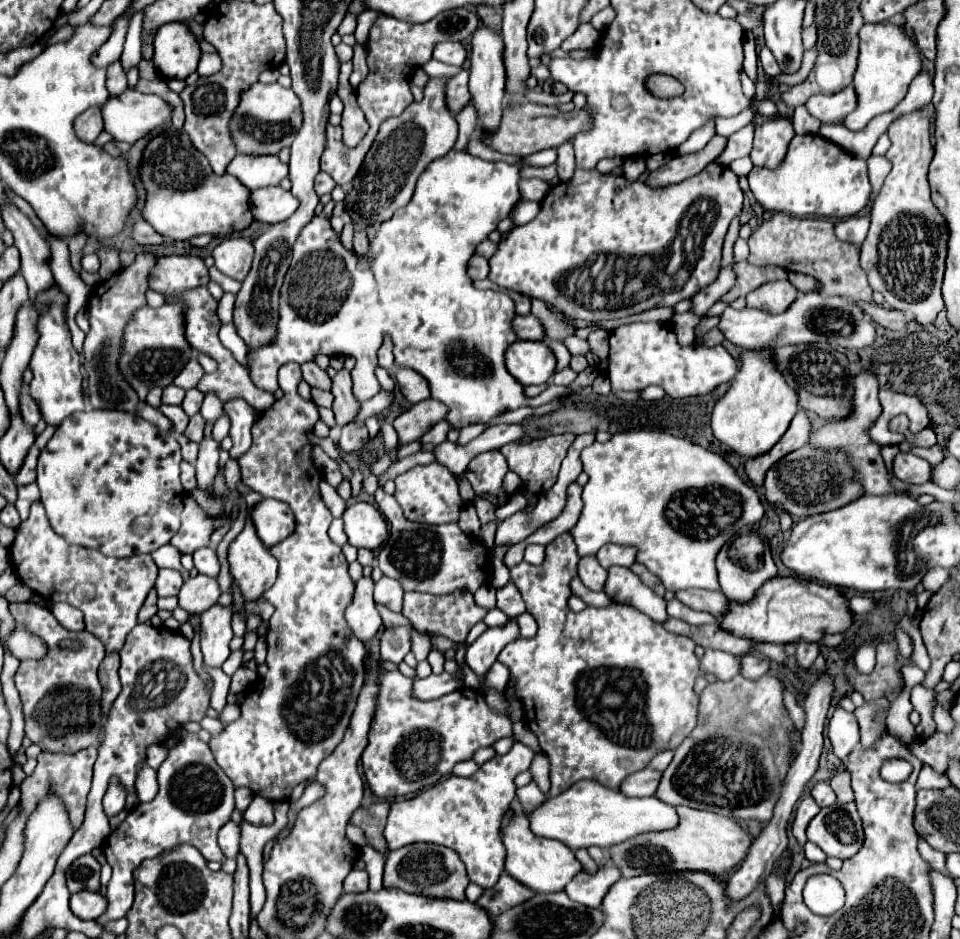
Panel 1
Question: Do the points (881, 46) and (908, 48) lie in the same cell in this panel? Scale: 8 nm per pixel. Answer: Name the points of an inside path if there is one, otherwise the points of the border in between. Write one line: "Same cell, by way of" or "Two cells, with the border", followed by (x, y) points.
Same cell, by way of (895, 43)

